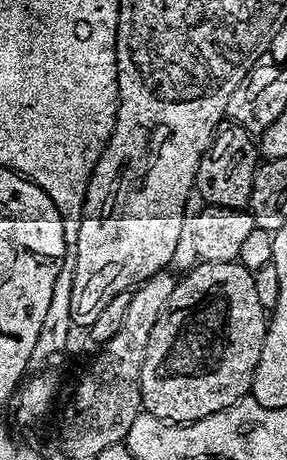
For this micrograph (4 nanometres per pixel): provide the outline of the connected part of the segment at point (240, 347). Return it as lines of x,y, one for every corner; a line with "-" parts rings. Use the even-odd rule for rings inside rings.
239,260
200,261
184,281
177,282
170,308
152,329
146,363
142,363
140,400
151,416
169,423
201,421
203,417
223,414
225,409
249,396
270,320
269,310
264,310
264,301
256,286
256,277
257,274

